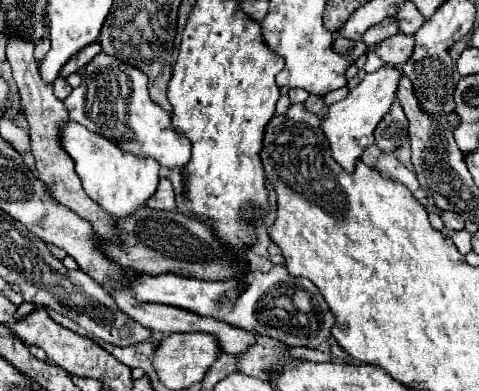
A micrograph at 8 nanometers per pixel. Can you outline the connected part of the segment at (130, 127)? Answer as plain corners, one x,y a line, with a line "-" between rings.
106,53
96,55
86,65
80,87
64,99
64,105
72,121
110,139
122,151
134,153
136,157
152,157
166,169
182,169
190,161
192,145
184,133
172,127
170,115
148,97
148,77
116,57

